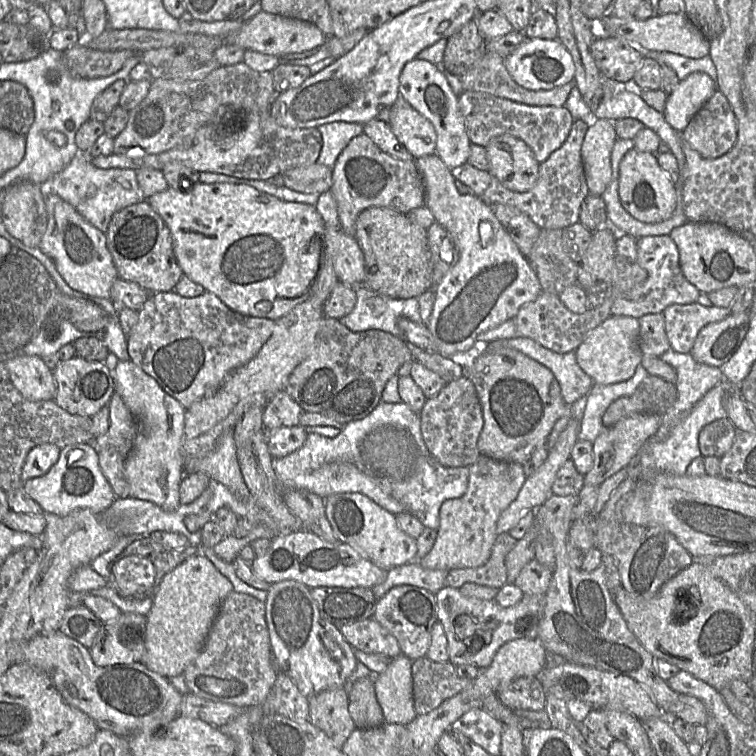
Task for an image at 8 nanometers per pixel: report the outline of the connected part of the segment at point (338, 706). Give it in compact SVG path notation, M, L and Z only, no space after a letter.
M344 687L324 690L308 698L310 722L323 731L342 749L350 734L356 729L349 713L349 699Z

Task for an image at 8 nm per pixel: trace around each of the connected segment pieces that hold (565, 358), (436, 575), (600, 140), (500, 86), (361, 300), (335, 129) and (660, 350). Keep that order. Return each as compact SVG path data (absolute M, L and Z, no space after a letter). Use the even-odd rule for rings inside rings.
M524 337L508 339L505 347L516 349L551 370L568 407L587 395L594 384L577 364L575 351L556 353Z
M412 561L387 570L386 579L371 589L376 599L399 585L412 585L436 594L445 586L447 574L448 571L427 569L418 561Z
M606 118L590 121L581 147L581 157L591 194L601 196L611 181L611 152L616 139L614 122Z
M487 50L480 60L459 77L463 91L483 92L518 103L535 106L565 106L570 91L575 86L574 81L572 81L548 90L526 89L511 77L505 65L505 58L492 50Z
M363 285L356 286L355 293L357 301L354 309L348 315L339 319L344 326L353 332L379 329L403 339L403 335L397 323L400 317L407 317L413 322L423 323L420 317L419 303L416 302L417 297L406 299L390 298L381 296Z
M331 122L318 127L322 147L316 162L333 168L339 154L356 136L363 133L363 125L356 122Z
M662 313L646 314L638 319L639 347L643 355L660 357L670 349Z

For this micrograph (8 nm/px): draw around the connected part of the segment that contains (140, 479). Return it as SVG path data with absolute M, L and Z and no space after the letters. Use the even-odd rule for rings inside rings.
M119 360L114 370L114 381L115 391L140 425L124 465L129 495L153 502L166 511L174 511L180 505L179 488L184 476L185 408L131 360Z

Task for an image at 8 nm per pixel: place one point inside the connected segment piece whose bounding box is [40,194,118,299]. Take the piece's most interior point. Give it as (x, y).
(79, 251)

